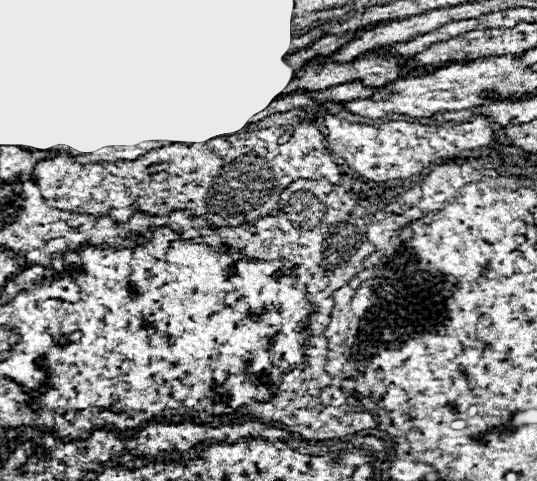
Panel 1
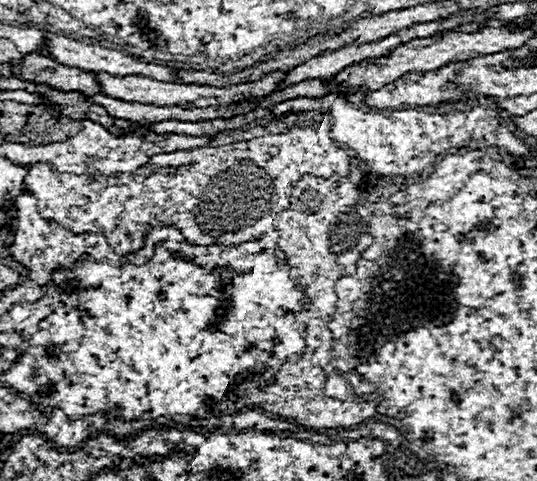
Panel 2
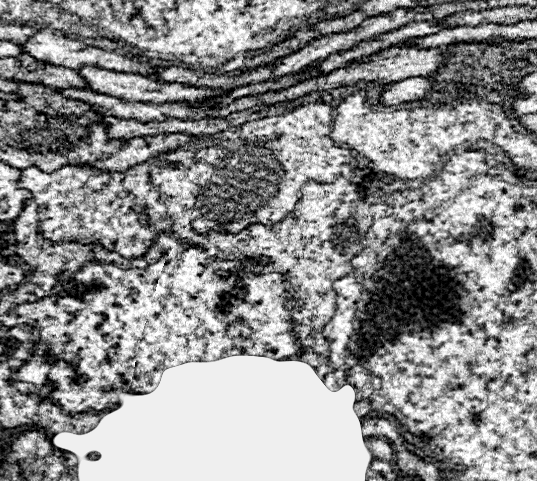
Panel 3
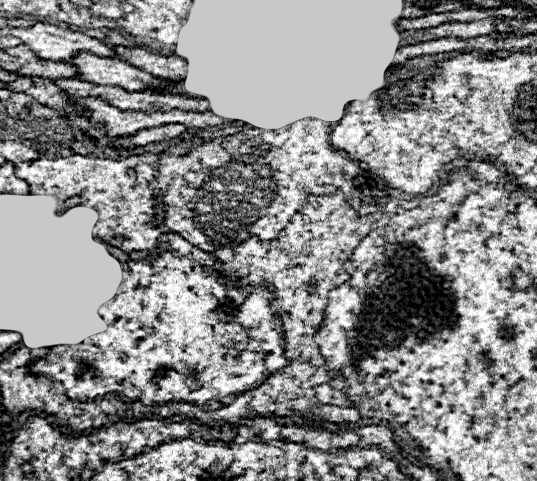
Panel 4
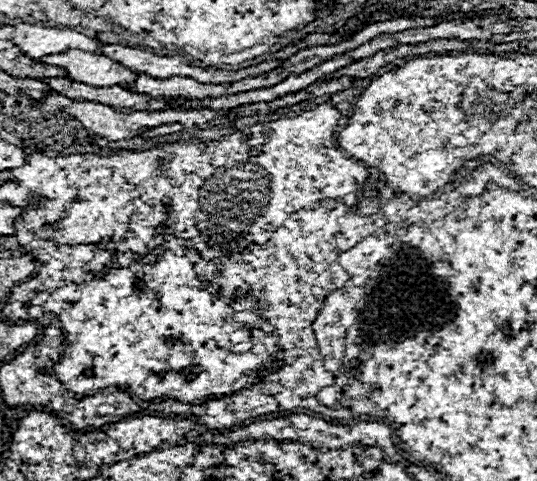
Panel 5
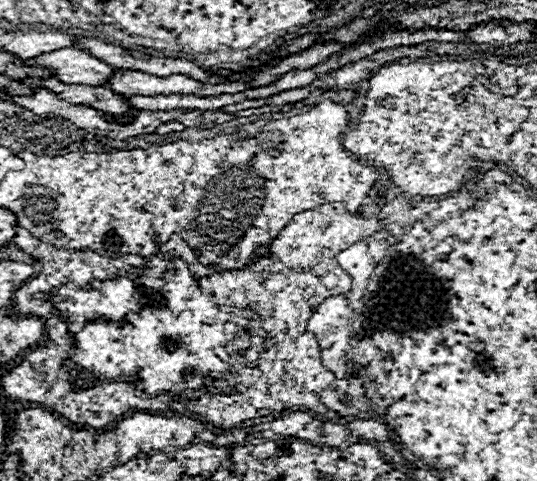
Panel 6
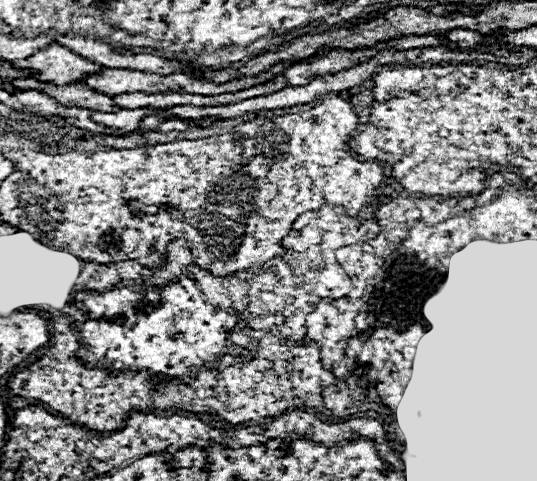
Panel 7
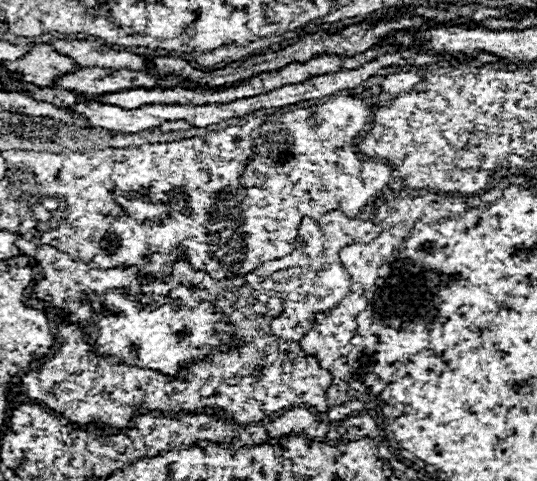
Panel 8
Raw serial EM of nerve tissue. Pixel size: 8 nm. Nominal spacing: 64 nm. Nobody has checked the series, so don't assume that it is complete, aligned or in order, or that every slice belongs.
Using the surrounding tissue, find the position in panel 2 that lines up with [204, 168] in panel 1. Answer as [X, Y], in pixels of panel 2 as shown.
[199, 178]

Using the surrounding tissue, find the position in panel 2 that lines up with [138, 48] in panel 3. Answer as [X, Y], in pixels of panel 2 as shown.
[137, 49]

